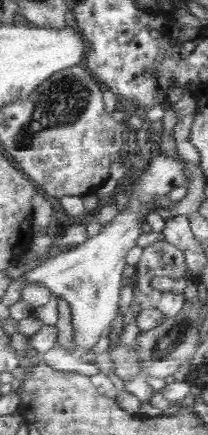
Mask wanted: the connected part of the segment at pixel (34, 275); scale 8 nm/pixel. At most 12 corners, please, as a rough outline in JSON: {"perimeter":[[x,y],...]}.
{"perimeter":[[160,153],[97,235],[21,276],[69,302],[77,356],[118,315],[127,252],[187,185]]}

